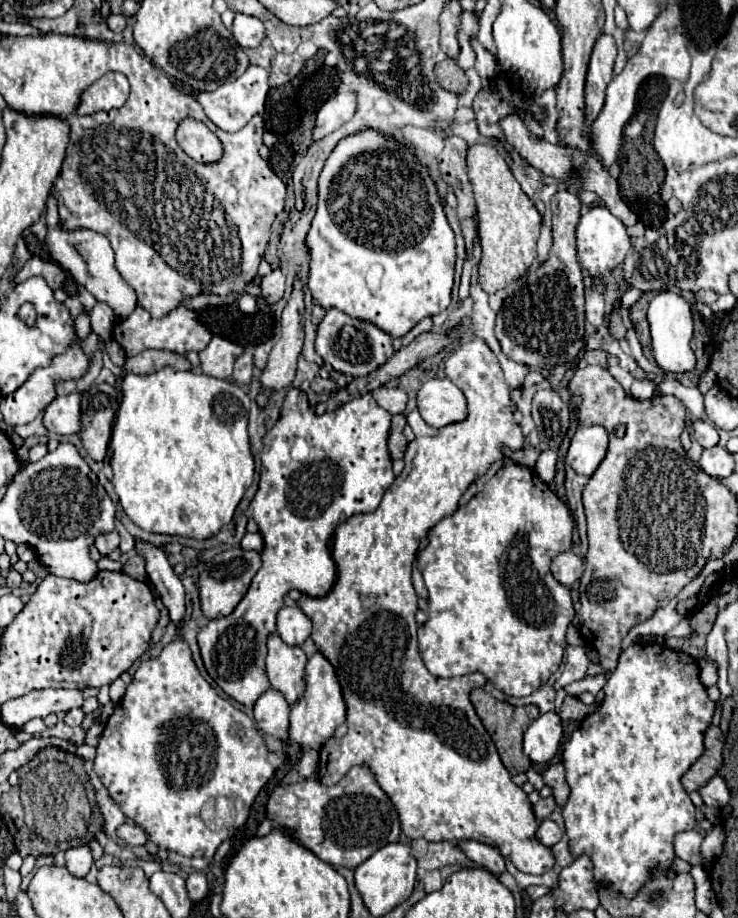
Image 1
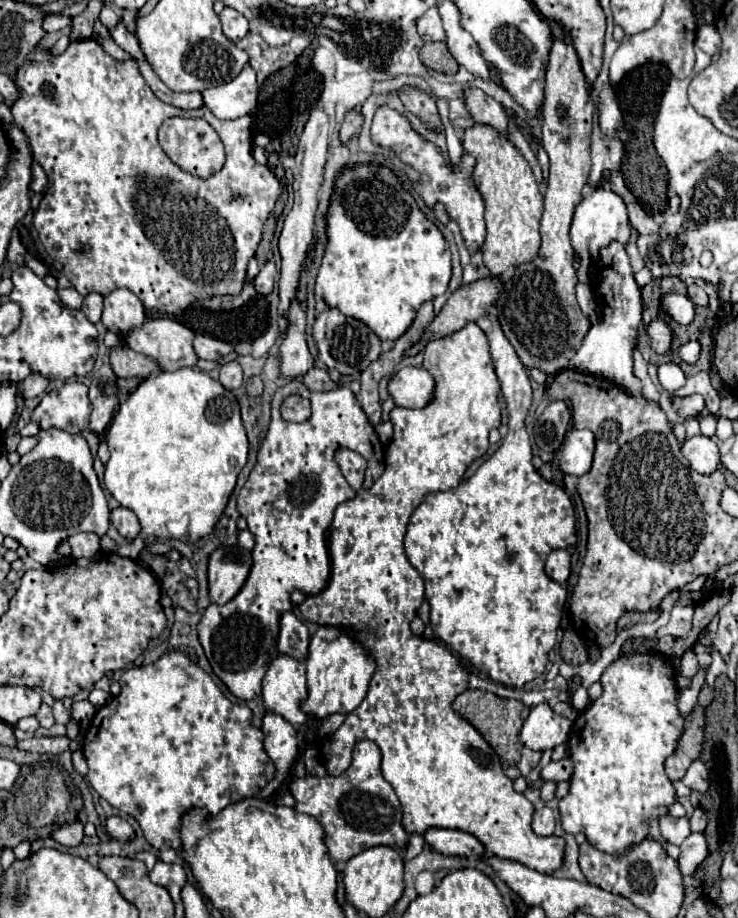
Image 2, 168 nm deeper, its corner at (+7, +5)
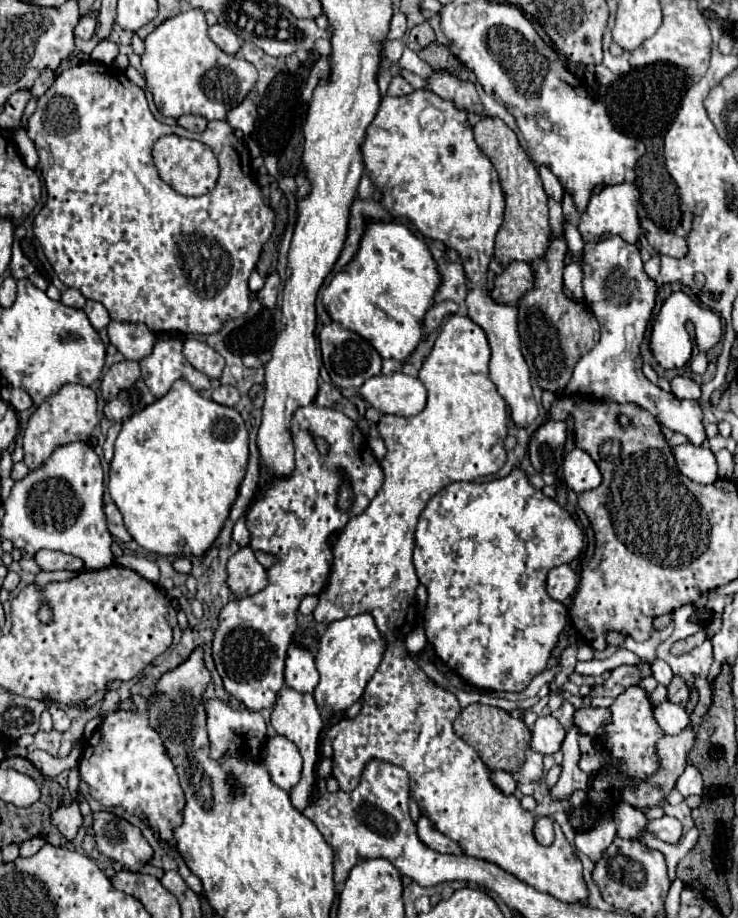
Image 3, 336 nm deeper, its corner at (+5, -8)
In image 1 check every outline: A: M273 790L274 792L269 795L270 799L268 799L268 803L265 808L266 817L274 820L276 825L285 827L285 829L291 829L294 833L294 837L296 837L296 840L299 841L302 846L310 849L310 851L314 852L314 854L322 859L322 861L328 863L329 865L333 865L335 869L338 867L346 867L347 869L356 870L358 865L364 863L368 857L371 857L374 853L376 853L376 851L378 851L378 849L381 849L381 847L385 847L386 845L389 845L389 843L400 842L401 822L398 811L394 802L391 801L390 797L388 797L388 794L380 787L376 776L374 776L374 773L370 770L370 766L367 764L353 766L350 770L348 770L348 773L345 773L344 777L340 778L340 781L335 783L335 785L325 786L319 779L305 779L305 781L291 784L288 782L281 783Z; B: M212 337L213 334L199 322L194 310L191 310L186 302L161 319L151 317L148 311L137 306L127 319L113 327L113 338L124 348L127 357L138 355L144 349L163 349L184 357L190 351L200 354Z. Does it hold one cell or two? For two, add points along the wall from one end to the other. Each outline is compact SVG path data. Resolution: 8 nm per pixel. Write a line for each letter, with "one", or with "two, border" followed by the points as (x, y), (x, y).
A: one
B: one

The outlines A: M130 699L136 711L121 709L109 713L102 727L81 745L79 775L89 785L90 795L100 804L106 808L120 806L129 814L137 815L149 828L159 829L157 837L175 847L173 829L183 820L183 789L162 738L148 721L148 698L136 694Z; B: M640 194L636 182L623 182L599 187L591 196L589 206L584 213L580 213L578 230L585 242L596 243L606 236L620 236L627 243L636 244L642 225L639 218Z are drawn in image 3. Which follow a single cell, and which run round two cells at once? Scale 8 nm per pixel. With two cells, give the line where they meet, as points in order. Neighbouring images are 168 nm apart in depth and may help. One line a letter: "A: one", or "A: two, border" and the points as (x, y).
A: one
B: one

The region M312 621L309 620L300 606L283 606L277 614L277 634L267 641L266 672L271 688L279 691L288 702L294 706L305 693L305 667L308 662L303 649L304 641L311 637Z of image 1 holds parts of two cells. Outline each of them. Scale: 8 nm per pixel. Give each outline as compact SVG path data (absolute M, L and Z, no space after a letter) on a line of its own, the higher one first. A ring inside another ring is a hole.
M283 606L277 614L277 635L284 644L291 647L302 647L304 641L311 637L312 621L309 620L300 606Z
M277 634L270 636L267 646L265 664L271 688L282 693L288 706L294 706L305 693L308 658L302 648L284 644Z

